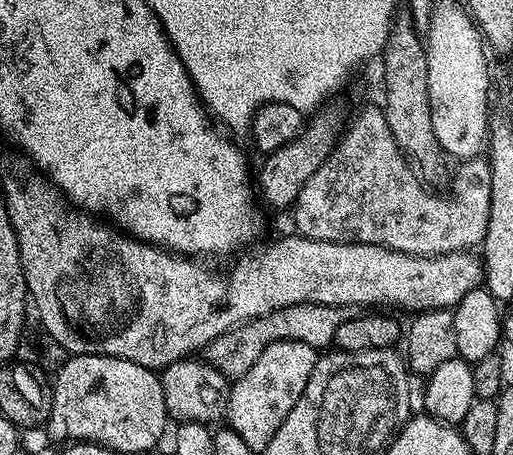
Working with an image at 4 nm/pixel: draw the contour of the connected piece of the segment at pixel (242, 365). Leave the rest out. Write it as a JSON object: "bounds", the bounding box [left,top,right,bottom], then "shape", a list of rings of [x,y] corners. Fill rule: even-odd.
{"bounds":[205,303,353,381],"shape":[[[320,303],[289,305],[265,317],[257,317],[247,323],[230,327],[229,330],[221,333],[221,337],[213,337],[213,341],[205,348],[205,359],[228,381],[234,381],[249,373],[249,369],[253,369],[257,357],[265,353],[265,345],[273,345],[273,341],[303,341],[305,345],[316,349],[330,348],[335,342],[338,326],[352,315],[353,311],[350,307],[330,307]]]}

